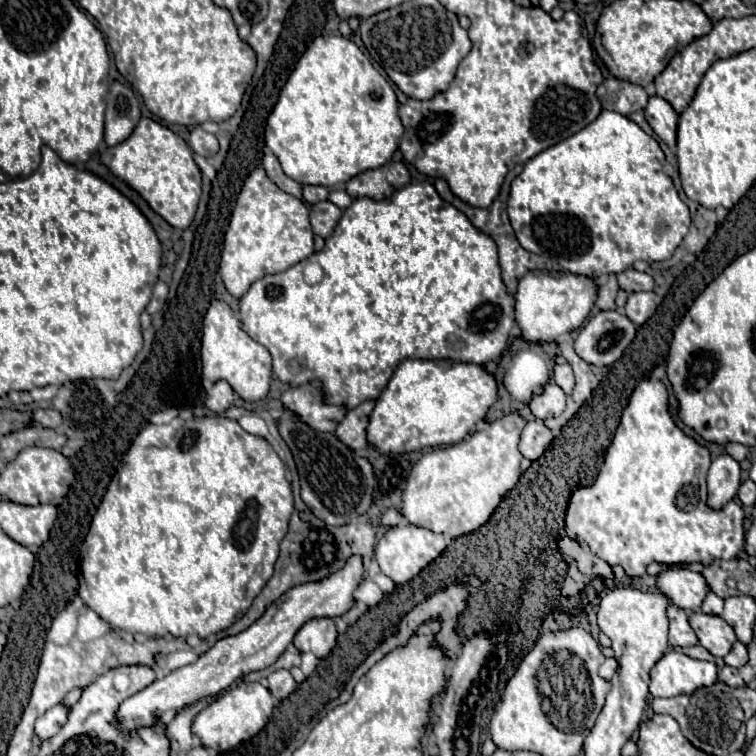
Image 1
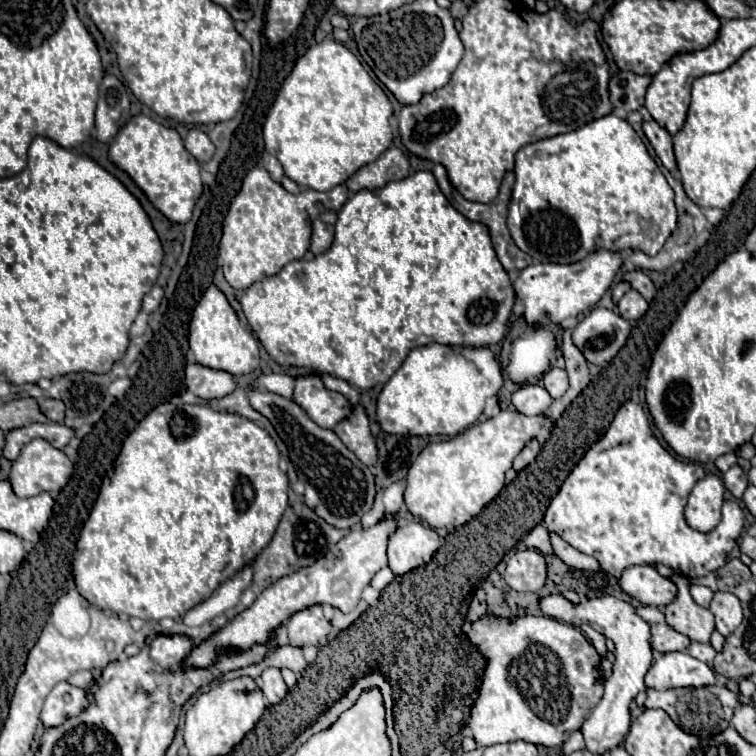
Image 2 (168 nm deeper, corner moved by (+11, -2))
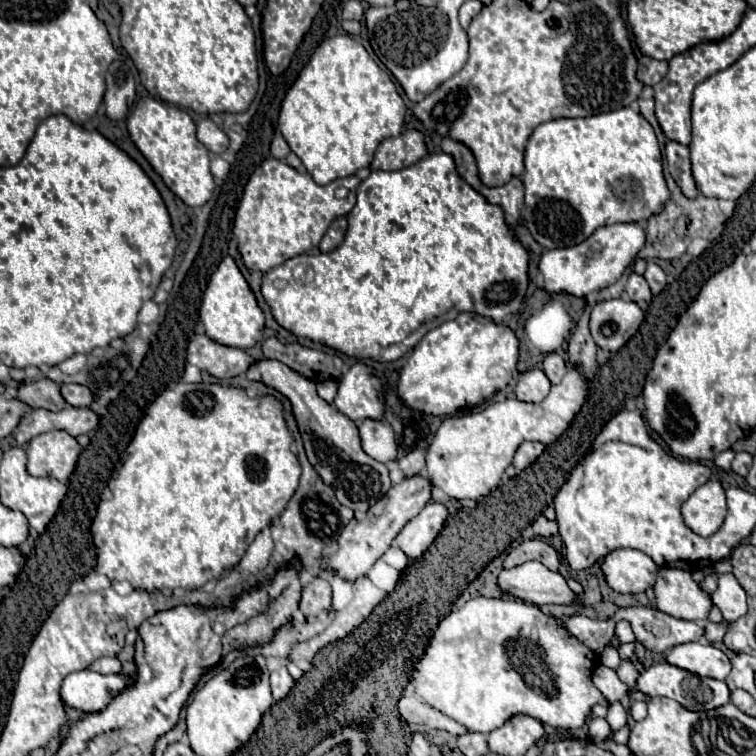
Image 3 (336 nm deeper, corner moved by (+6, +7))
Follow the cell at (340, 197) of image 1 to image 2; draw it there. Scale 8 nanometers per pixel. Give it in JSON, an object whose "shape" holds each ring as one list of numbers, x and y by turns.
{"shape":[[262,166,252,168,224,218,218,264,224,270,226,282,234,290,246,290,252,282,276,274,292,260,300,260,310,248,310,220,322,210,338,212,346,198,348,190,344,184,328,192,302,190,300,194,290,194,278,182,272,182]]}

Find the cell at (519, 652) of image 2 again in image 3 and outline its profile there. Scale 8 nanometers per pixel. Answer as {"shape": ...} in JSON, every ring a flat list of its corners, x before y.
{"shape":[[475,597,439,621,423,655,413,665,409,683,427,705,453,717,467,731,491,733,513,713,529,713,541,723,561,729,579,729,585,725,595,703,607,705,605,697,591,683,597,665,599,657,573,639,559,619,547,617,537,605,515,599]]}

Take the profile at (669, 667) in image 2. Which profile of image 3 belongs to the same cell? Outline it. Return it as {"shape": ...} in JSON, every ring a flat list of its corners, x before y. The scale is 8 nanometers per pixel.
{"shape":[[683,643,673,647,665,661,687,669,689,673,695,673,699,677,711,677,711,679,725,679,731,671,729,657,711,643]]}

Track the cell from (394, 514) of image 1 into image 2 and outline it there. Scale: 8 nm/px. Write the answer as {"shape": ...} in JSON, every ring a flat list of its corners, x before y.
{"shape":[[396,482,390,488,386,488,386,492,384,492,386,514,404,512,404,498,402,498,402,494,404,494,404,484,402,482]]}

